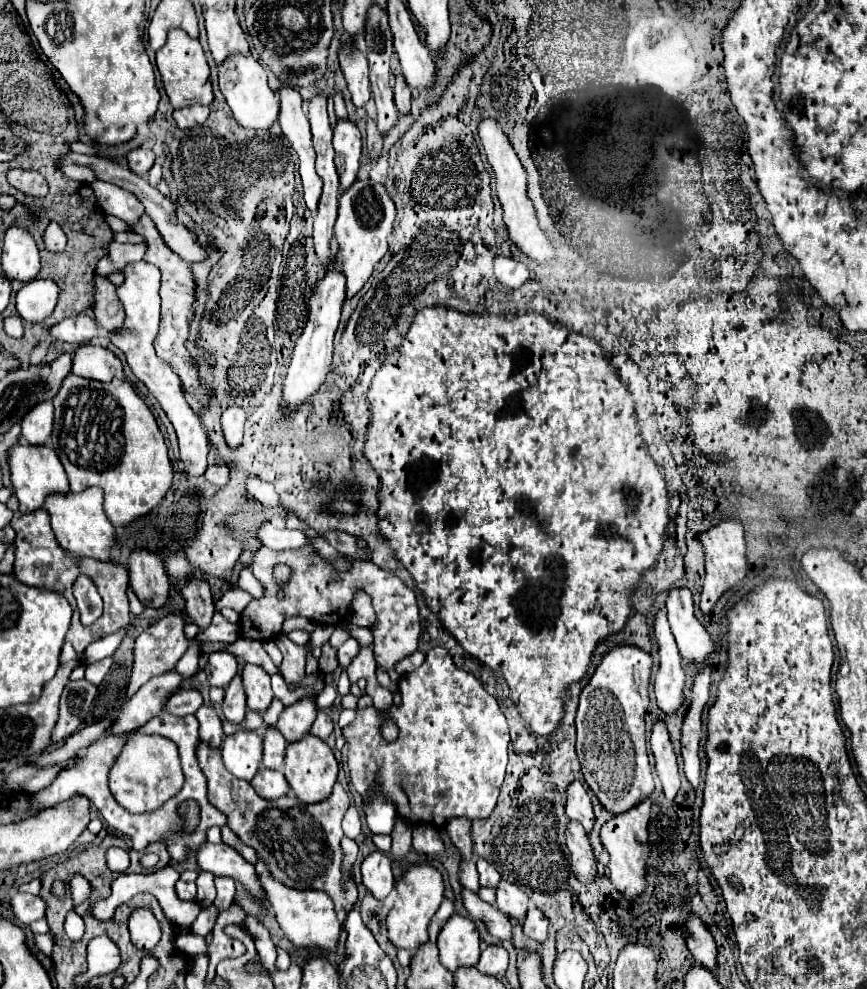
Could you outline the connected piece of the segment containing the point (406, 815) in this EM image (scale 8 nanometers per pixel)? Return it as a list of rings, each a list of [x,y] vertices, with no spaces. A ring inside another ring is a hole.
[[[432,648],[420,668],[404,674],[398,680],[400,706],[392,704],[382,716],[374,706],[358,708],[356,720],[342,730],[348,742],[348,768],[350,778],[358,794],[368,800],[368,792],[376,784],[380,792],[394,804],[396,814],[412,824],[430,824],[434,828],[444,828],[448,820],[456,816],[466,818],[488,818],[496,806],[508,762],[508,724],[498,708],[494,696],[490,696],[478,678],[452,662],[452,656],[444,648]],[[384,718],[398,726],[398,738],[386,742],[380,734]]]

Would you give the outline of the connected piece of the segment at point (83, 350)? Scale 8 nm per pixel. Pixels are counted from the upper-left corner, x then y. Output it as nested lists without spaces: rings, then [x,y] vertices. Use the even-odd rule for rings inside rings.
[[[80,346],[74,354],[72,372],[76,376],[110,382],[112,378],[124,378],[122,362],[106,348],[100,346]]]

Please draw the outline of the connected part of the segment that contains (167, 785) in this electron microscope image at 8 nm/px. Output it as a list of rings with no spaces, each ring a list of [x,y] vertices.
[[[138,730],[126,738],[122,752],[118,754],[108,772],[108,786],[114,800],[122,808],[134,814],[158,810],[166,800],[170,800],[180,792],[182,784],[184,784],[184,774],[180,768],[178,746],[170,738],[146,736],[140,734]]]

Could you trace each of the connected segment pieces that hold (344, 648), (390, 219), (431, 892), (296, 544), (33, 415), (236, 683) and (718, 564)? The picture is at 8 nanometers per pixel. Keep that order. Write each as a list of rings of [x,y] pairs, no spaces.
[[[350,638],[346,640],[340,648],[338,648],[338,662],[340,662],[340,668],[346,670],[352,662],[352,658],[360,652],[360,642],[356,638]]]
[[[356,180],[340,196],[338,220],[334,226],[334,238],[338,242],[338,252],[336,252],[334,264],[336,264],[336,270],[346,278],[346,300],[354,298],[364,288],[364,284],[372,276],[378,260],[386,254],[388,238],[394,230],[394,216],[396,216],[394,202],[390,200],[390,196],[382,184]]]
[[[422,864],[422,866],[410,866],[404,870],[402,878],[396,884],[396,902],[392,910],[386,916],[386,928],[388,928],[388,940],[396,948],[406,948],[410,952],[416,952],[426,940],[428,940],[428,924],[436,910],[440,908],[440,902],[444,898],[444,884],[442,876],[436,868]]]
[[[266,522],[260,532],[258,532],[258,540],[268,546],[268,548],[276,548],[276,550],[286,550],[286,548],[302,548],[308,544],[306,536],[300,530],[288,530],[284,526],[274,526],[272,522]]]
[[[42,402],[32,408],[22,420],[22,438],[32,446],[46,446],[54,424],[52,402]]]
[[[236,676],[232,680],[232,684],[226,688],[222,710],[224,710],[226,720],[232,724],[240,724],[244,720],[244,716],[246,716],[246,694],[244,694],[244,686],[242,686],[240,676]]]
[[[724,520],[702,534],[702,544],[706,548],[706,580],[704,590],[700,594],[700,610],[704,616],[710,616],[718,598],[748,574],[742,524],[738,520]]]

